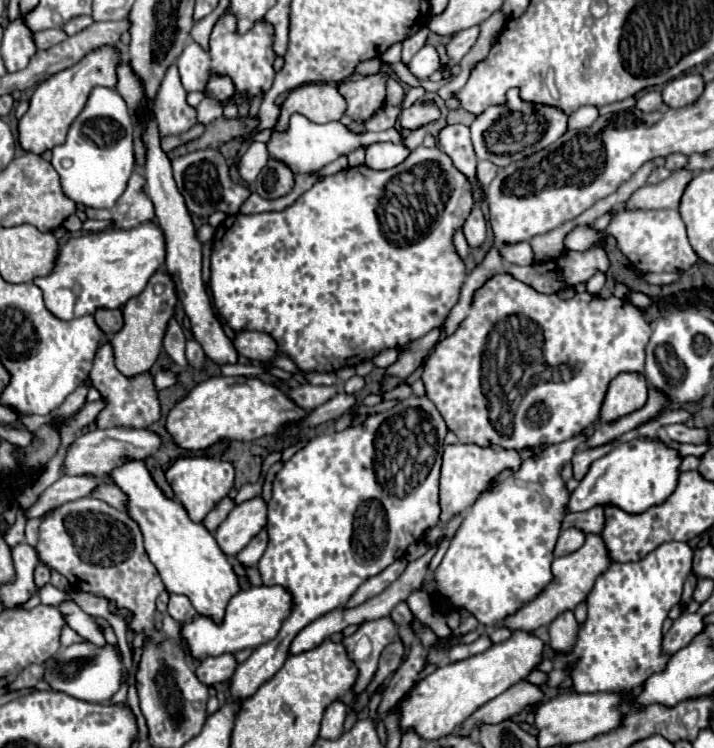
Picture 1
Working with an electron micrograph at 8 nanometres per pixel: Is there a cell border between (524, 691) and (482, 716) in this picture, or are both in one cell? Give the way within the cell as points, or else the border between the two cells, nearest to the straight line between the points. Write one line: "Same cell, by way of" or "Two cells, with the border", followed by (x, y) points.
Same cell, by way of (503, 700)

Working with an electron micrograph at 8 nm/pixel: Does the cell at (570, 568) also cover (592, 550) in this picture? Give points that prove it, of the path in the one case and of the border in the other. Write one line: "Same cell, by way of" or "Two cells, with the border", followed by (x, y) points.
Same cell, by way of (579, 555)

